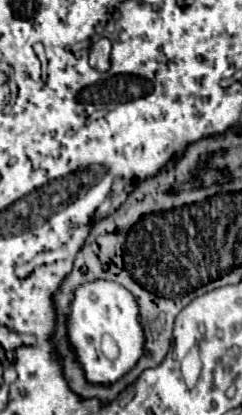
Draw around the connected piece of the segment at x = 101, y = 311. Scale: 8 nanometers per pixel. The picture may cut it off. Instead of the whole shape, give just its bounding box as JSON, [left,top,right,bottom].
[69,280,143,384]

